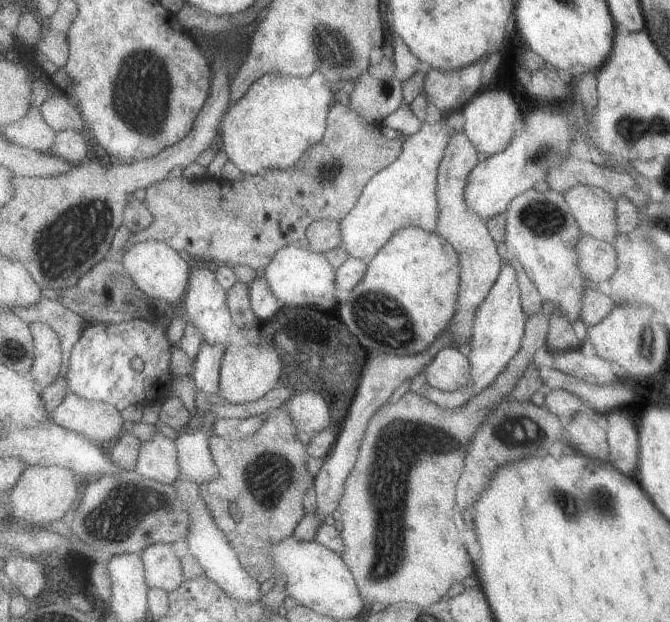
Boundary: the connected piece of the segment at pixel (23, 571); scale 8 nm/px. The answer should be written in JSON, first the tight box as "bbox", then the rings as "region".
{"bbox":[5,554,47,602],"region":[[[19,554],[19,558],[9,558],[7,560],[7,568],[5,568],[5,576],[11,580],[11,584],[17,584],[17,594],[25,594],[29,602],[33,602],[33,598],[41,596],[41,592],[47,586],[47,576],[45,576],[45,568],[41,562],[25,558]]]}

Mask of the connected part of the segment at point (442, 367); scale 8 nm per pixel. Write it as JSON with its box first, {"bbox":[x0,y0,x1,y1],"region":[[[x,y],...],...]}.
{"bbox":[425,348,473,392],"region":[[[445,348],[425,370],[427,382],[441,392],[455,392],[473,384],[473,364],[457,348]]]}

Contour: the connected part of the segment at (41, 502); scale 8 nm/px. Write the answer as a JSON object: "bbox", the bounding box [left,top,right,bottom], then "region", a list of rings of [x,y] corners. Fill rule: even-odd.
{"bbox":[11,466,79,528],"region":[[[29,466],[11,494],[13,520],[23,524],[27,522],[33,528],[39,524],[55,524],[59,520],[65,520],[67,512],[75,508],[75,500],[79,494],[77,482],[79,474],[75,474],[73,470],[61,466]]]}

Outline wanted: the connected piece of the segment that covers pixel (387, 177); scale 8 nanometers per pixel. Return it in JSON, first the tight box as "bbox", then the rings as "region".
{"bbox":[341,118,455,258],"region":[[[445,118],[439,124],[423,124],[423,128],[415,136],[405,138],[399,160],[379,172],[371,180],[371,184],[367,184],[359,204],[351,210],[351,216],[341,222],[345,250],[351,258],[375,258],[375,254],[379,254],[381,248],[391,242],[395,232],[407,226],[439,234],[439,170],[447,156],[453,134],[455,130],[447,126]]]}

